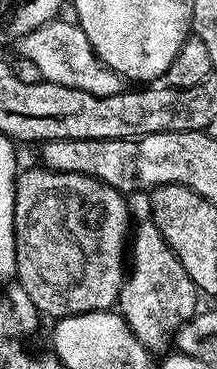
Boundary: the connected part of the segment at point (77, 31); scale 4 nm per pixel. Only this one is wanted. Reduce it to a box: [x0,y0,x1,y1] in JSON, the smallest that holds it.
[16,17,124,97]

